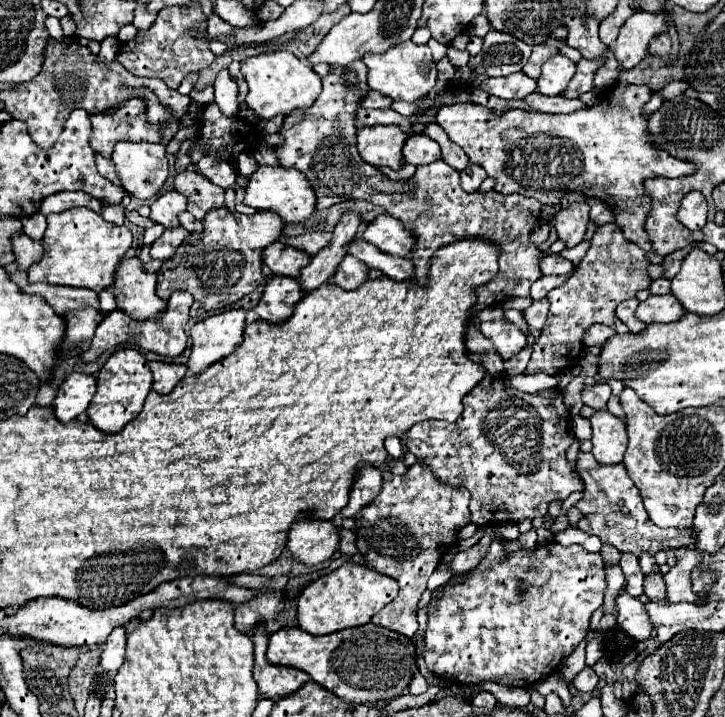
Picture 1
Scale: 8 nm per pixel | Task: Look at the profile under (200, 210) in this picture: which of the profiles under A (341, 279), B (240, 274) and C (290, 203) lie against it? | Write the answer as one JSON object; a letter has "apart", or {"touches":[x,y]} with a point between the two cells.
{"A":"apart","B":{"touches":[212,209]},"C":"apart"}

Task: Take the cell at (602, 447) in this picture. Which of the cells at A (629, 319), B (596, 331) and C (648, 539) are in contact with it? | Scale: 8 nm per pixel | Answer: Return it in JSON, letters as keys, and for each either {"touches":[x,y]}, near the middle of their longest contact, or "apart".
{"A":"apart","B":"apart","C":{"touches":[603,463]}}

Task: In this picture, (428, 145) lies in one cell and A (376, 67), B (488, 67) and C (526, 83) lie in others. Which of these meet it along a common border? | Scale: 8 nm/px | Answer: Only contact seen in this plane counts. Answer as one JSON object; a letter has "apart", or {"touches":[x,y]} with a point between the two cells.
{"A":"apart","B":"apart","C":"apart"}

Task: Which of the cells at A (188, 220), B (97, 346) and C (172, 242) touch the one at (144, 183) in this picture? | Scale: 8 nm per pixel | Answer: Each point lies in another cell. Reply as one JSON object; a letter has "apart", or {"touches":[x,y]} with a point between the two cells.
{"A":"apart","B":"apart","C":"apart"}

